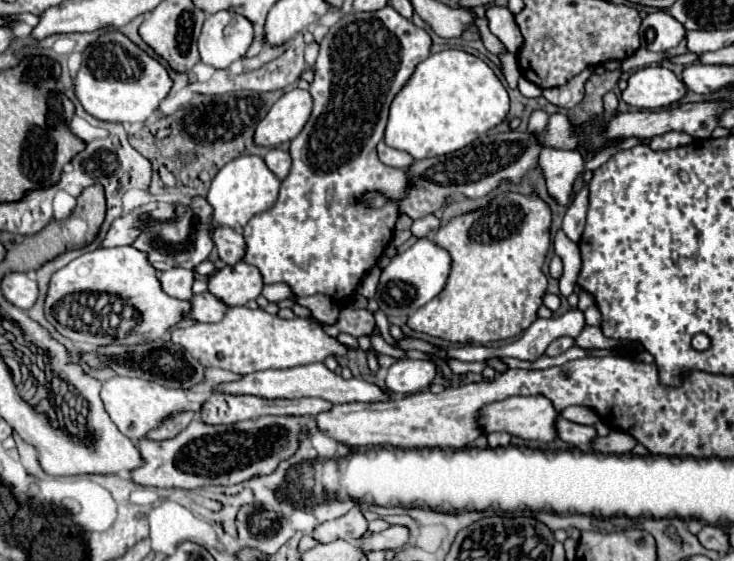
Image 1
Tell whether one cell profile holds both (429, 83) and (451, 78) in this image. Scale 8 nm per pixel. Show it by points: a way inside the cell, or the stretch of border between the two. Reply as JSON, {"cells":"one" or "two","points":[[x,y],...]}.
{"cells":"one","points":[[444,72]]}

